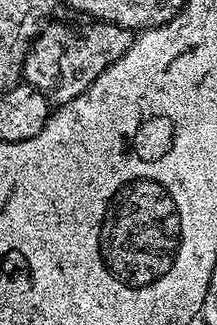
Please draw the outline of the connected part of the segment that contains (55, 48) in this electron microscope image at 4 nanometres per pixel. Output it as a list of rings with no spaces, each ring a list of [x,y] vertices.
[[[83,22],[87,24],[74,28],[71,24],[55,23],[48,23],[43,31],[31,41],[31,47],[27,49],[27,56],[23,60],[22,75],[22,79],[38,90],[52,106],[58,106],[77,98],[77,94],[84,92],[110,64],[117,62],[117,58],[121,58],[121,54],[125,54],[133,42],[132,29],[122,28],[116,24]]]

